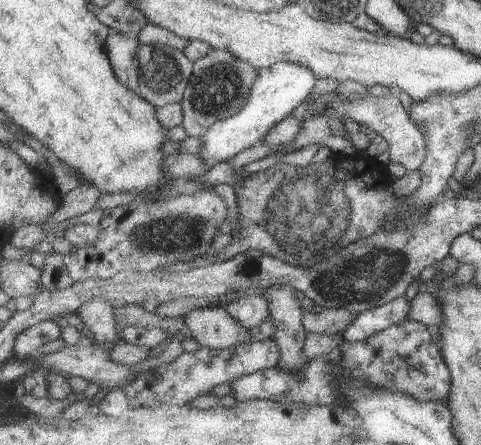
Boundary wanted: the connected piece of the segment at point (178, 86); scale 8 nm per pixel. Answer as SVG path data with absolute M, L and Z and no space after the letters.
M140 44L137 52L139 60L139 92L138 94L151 102L153 106L161 107L165 104L180 103L185 94L185 88L194 76L194 63L183 51L169 46Z

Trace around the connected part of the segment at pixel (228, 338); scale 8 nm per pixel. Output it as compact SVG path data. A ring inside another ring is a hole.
M224 306L197 308L183 317L191 336L202 347L227 349L251 341L251 329L238 322Z

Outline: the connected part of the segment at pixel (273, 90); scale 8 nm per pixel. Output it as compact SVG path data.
M284 61L273 67L259 70L247 104L231 118L217 120L213 126L209 126L209 130L199 138L201 146L197 156L213 168L221 162L227 162L242 150L263 144L267 132L271 132L277 124L281 123L281 120L291 116L295 108L305 103L313 92L317 80L311 68L295 62Z

